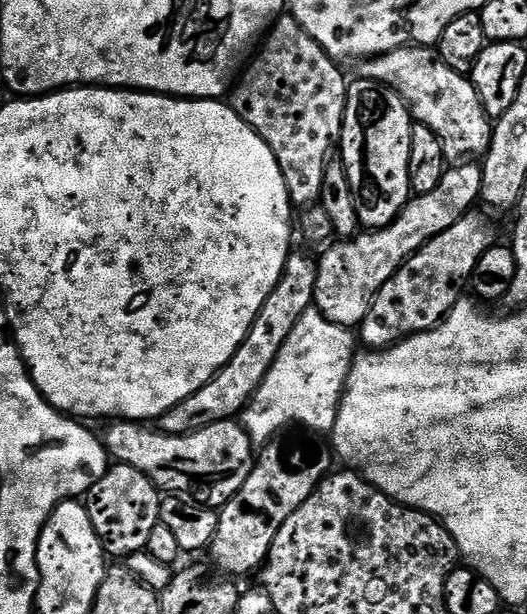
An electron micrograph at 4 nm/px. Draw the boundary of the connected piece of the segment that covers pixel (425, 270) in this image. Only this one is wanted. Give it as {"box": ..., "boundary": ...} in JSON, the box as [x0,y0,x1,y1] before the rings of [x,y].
{"box":[357,213,497,352],"boundary":[[[479,213],[466,214],[453,228],[445,228],[441,236],[433,236],[433,240],[426,242],[389,284],[377,292],[369,316],[365,316],[357,330],[358,341],[371,349],[368,351],[382,352],[413,334],[424,334],[439,325],[459,303],[459,285],[470,279],[473,268],[477,268],[477,260],[497,242],[494,228],[487,223],[486,216]]]}

